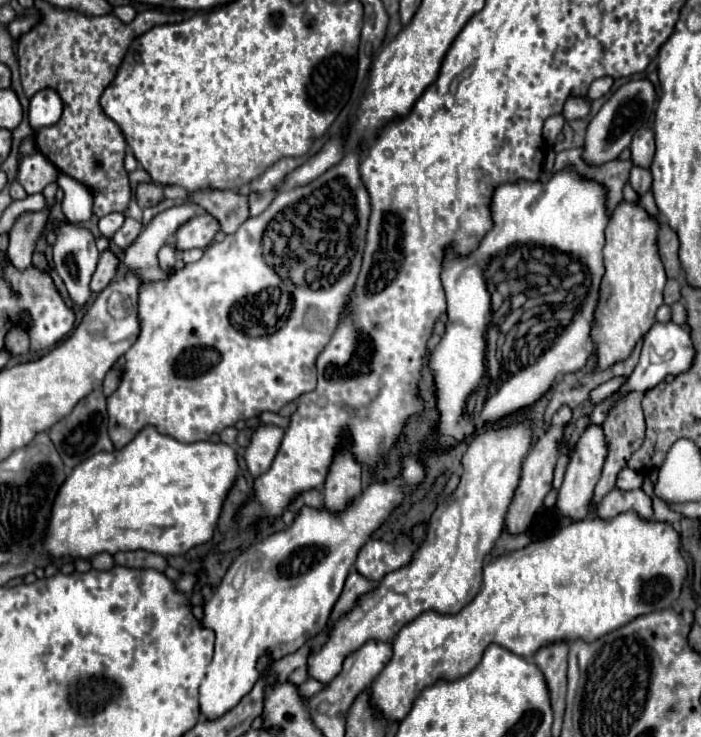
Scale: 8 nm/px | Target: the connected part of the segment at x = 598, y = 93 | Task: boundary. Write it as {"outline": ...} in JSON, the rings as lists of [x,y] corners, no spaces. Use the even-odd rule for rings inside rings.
{"outline":[[[608,76],[593,81],[588,90],[587,96],[591,100],[596,100],[606,95],[610,91],[613,82],[614,82],[613,78]]]}

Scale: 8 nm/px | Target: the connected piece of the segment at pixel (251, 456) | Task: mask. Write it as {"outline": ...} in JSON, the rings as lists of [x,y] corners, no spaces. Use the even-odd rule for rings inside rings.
{"outline":[[[263,424],[253,432],[251,444],[245,448],[245,462],[253,478],[269,470],[279,450],[281,438],[283,438],[283,428],[271,424]]]}

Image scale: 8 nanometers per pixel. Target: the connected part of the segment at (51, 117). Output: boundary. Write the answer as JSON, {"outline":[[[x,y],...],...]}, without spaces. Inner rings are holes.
{"outline":[[[53,88],[39,90],[31,98],[29,124],[31,124],[33,130],[57,124],[57,120],[61,118],[61,114],[63,114],[63,102],[61,102],[59,94]]]}

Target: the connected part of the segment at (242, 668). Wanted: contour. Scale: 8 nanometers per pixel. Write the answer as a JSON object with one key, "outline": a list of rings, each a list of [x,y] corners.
{"outline":[[[409,456],[407,460],[403,460],[403,472],[399,478],[395,478],[393,482],[371,484],[359,498],[355,498],[347,506],[345,512],[331,514],[327,510],[313,510],[303,506],[295,522],[285,532],[275,532],[269,538],[251,544],[229,566],[221,586],[205,604],[205,616],[201,620],[201,626],[215,632],[213,662],[199,690],[199,706],[205,718],[221,718],[221,714],[227,714],[245,694],[249,694],[249,690],[261,676],[261,672],[257,670],[259,658],[269,656],[271,660],[281,660],[285,658],[285,654],[293,654],[293,650],[299,650],[305,642],[309,642],[309,638],[315,638],[317,634],[321,634],[321,630],[325,630],[329,614],[343,590],[345,578],[357,558],[359,548],[367,542],[371,532],[379,528],[379,524],[389,516],[389,512],[401,502],[403,492],[419,484],[423,476],[425,472],[419,464],[419,456]]]}

